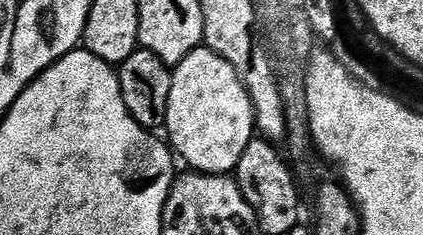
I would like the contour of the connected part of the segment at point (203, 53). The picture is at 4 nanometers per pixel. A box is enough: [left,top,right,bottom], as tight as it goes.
[165,47,255,174]

